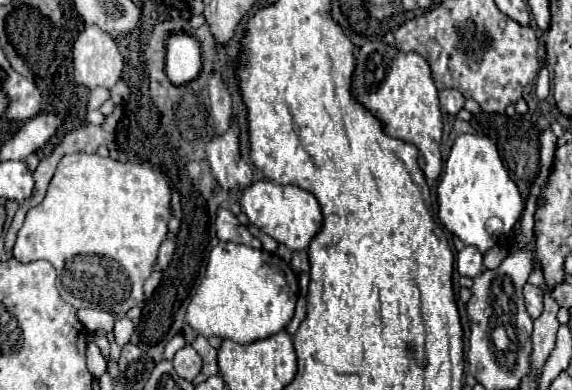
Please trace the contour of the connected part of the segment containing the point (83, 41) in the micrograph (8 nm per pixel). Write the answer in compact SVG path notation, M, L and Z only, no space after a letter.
M87 26L73 44L73 78L87 88L113 88L121 78L123 58L109 32Z

